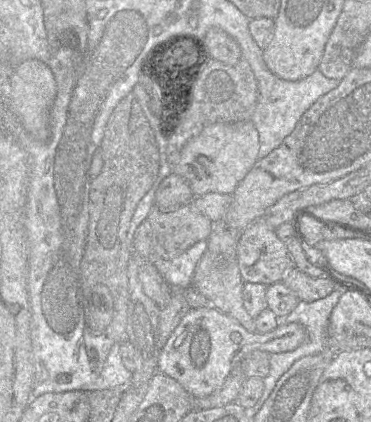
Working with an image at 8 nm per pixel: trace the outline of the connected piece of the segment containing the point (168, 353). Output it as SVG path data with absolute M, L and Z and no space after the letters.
M212 305L192 308L162 348L157 369L177 380L194 398L202 398L220 388L233 368L252 351L270 354L292 351L303 344L306 337L306 329L299 323L280 324L267 333L249 332L236 319Z

